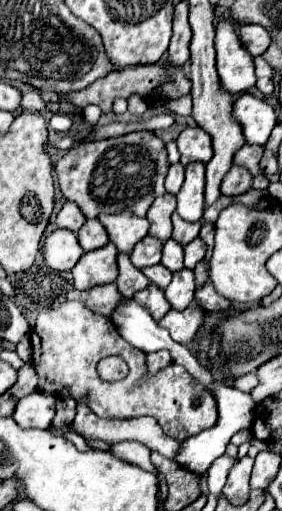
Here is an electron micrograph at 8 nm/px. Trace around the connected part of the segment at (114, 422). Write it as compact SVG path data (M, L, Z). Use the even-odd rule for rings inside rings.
M78 402L78 414L76 414L76 420L72 422L72 430L78 432L80 436L88 438L88 440L102 440L106 444L118 444L118 442L124 442L124 440L136 440L136 442L142 442L144 446L148 446L150 450L156 450L160 452L162 456L166 458L172 458L176 456L176 450L180 446L180 440L174 440L166 434L162 434L156 418L150 418L150 416L140 416L140 418L128 418L128 420L122 420L122 418L98 418L84 402Z

